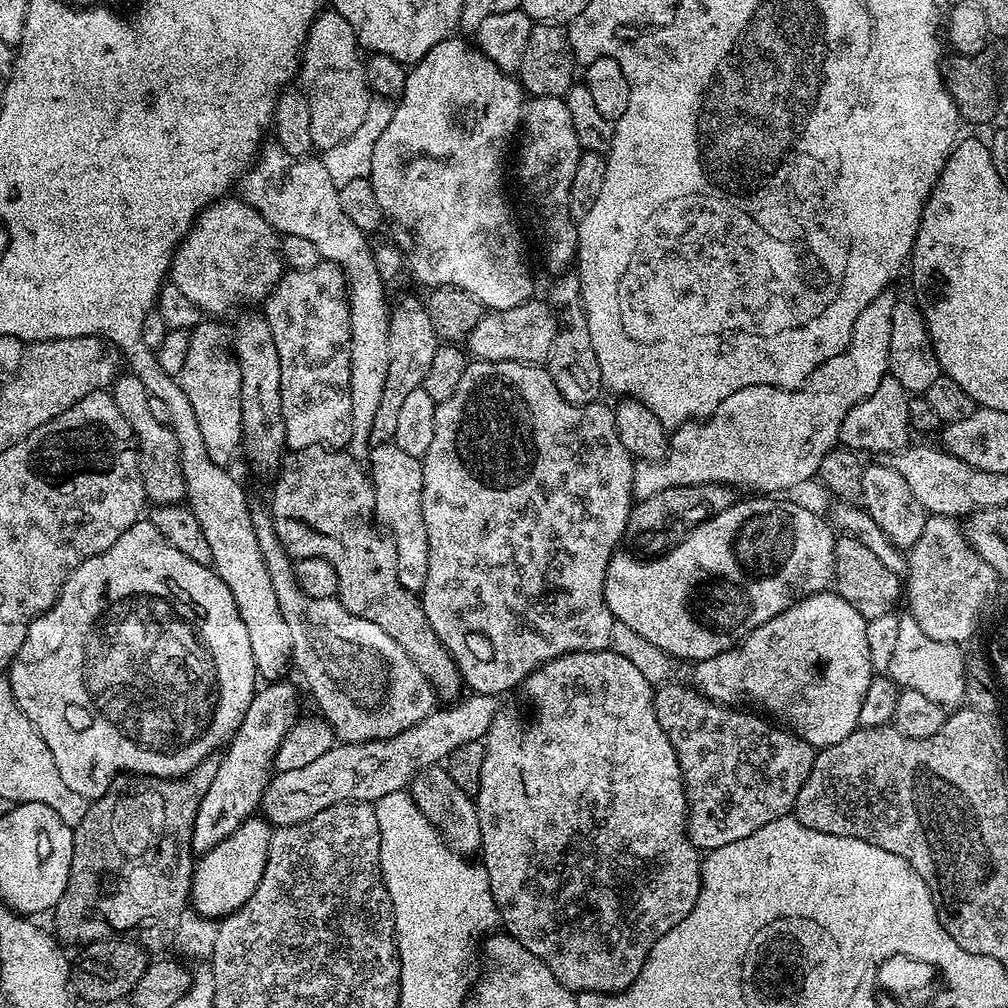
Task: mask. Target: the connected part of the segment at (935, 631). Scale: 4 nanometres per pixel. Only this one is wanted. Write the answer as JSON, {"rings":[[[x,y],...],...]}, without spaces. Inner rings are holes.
{"rings":[[[929,515],[926,526],[922,530],[922,538],[918,538],[915,547],[910,550],[908,571],[906,573],[906,602],[910,607],[910,615],[934,638],[940,642],[963,645],[964,640],[973,639],[977,632],[972,628],[972,616],[976,616],[976,608],[980,608],[980,600],[984,600],[984,592],[992,588],[992,575],[995,570],[980,557],[972,547],[965,529],[960,528],[950,516]]]}

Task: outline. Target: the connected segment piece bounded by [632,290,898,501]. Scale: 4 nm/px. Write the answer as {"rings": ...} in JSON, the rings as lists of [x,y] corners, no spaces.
{"rings":[[[885,290],[858,314],[858,322],[852,327],[852,340],[842,354],[830,358],[813,370],[803,386],[799,388],[775,388],[759,384],[756,388],[733,396],[728,403],[720,404],[711,416],[699,422],[679,425],[671,433],[675,447],[664,459],[640,462],[632,470],[632,490],[641,501],[653,499],[667,488],[681,488],[691,484],[714,484],[731,486],[733,489],[753,488],[756,494],[788,494],[791,488],[815,477],[822,466],[822,458],[837,447],[843,419],[855,404],[870,398],[879,384],[889,375],[890,369],[890,318],[894,318],[897,293]]]}

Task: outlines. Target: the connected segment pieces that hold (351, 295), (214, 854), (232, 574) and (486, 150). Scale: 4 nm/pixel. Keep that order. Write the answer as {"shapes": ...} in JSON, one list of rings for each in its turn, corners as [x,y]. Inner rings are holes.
{"shapes":[[[[265,147],[258,159],[239,177],[239,199],[258,210],[262,218],[277,233],[306,238],[318,249],[325,261],[336,264],[344,272],[348,289],[348,325],[350,326],[350,414],[352,436],[346,451],[359,462],[367,461],[372,439],[374,414],[382,404],[382,390],[386,390],[386,370],[390,368],[390,334],[388,318],[390,304],[384,298],[384,282],[373,254],[366,246],[366,234],[342,211],[338,202],[338,185],[326,174],[323,159],[315,155],[293,158],[285,148]]],[[[249,818],[241,821],[234,834],[197,859],[192,875],[190,902],[199,915],[213,920],[223,918],[249,900],[261,881],[272,833],[271,825],[266,820]]],[[[154,358],[136,360],[130,368],[131,375],[136,376],[142,386],[151,395],[162,398],[170,410],[169,425],[174,438],[178,438],[180,465],[186,482],[186,504],[198,520],[202,533],[210,546],[212,555],[211,567],[230,587],[235,604],[246,623],[247,634],[250,635],[251,653],[257,673],[268,682],[283,679],[289,666],[293,663],[293,639],[290,626],[278,610],[277,594],[270,581],[270,570],[266,570],[266,562],[262,562],[262,550],[258,547],[258,538],[254,535],[252,508],[244,494],[244,488],[228,473],[229,469],[219,465],[207,453],[205,439],[202,438],[201,427],[198,426],[197,415],[190,404],[179,379],[162,370],[162,366]]],[[[449,38],[438,42],[425,54],[421,60],[407,69],[408,77],[404,83],[404,90],[398,97],[400,108],[387,117],[388,128],[382,130],[382,138],[378,145],[378,166],[373,167],[370,177],[374,186],[374,198],[378,198],[378,206],[382,206],[385,221],[392,223],[392,236],[396,239],[398,247],[404,251],[408,259],[408,268],[421,280],[428,284],[429,289],[439,288],[441,285],[452,288],[460,288],[471,297],[477,305],[485,304],[483,307],[488,310],[510,310],[510,306],[518,306],[522,302],[533,299],[532,276],[528,273],[526,254],[520,250],[520,235],[516,228],[512,228],[512,220],[508,217],[509,197],[504,197],[504,155],[508,152],[508,139],[517,135],[522,124],[526,93],[520,86],[520,81],[515,75],[506,73],[486,54],[480,51],[475,43],[467,44],[464,40]]]]}

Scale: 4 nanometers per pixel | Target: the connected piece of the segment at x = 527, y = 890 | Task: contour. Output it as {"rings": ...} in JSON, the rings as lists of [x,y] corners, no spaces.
{"rings":[[[611,650],[602,652],[568,652],[564,656],[559,656],[550,662],[546,662],[541,668],[535,668],[528,675],[527,680],[524,681],[522,688],[523,691],[528,691],[528,696],[532,699],[532,708],[536,711],[536,717],[528,725],[524,725],[516,716],[497,714],[490,726],[488,735],[482,741],[484,745],[482,778],[480,779],[478,790],[474,794],[476,813],[480,823],[480,848],[482,853],[484,852],[482,867],[488,873],[488,885],[492,891],[492,900],[496,904],[498,920],[502,928],[504,924],[503,931],[507,935],[513,936],[518,942],[522,942],[522,946],[526,946],[526,950],[530,950],[530,954],[542,958],[542,962],[546,962],[546,966],[550,966],[550,974],[554,974],[554,978],[558,978],[558,982],[562,982],[562,986],[566,986],[573,994],[581,992],[602,992],[605,994],[622,992],[632,985],[634,978],[638,978],[638,974],[642,970],[642,966],[646,962],[654,942],[658,942],[658,938],[662,938],[667,932],[674,930],[674,926],[678,926],[678,922],[682,922],[686,918],[686,914],[690,914],[690,910],[694,910],[694,902],[698,902],[702,856],[688,838],[688,799],[684,793],[684,779],[680,773],[676,751],[674,746],[668,741],[668,735],[664,733],[656,717],[654,686],[646,678],[642,678],[642,673],[638,670],[638,666],[634,666],[634,662],[630,662],[630,658],[626,658],[621,652]]]}

